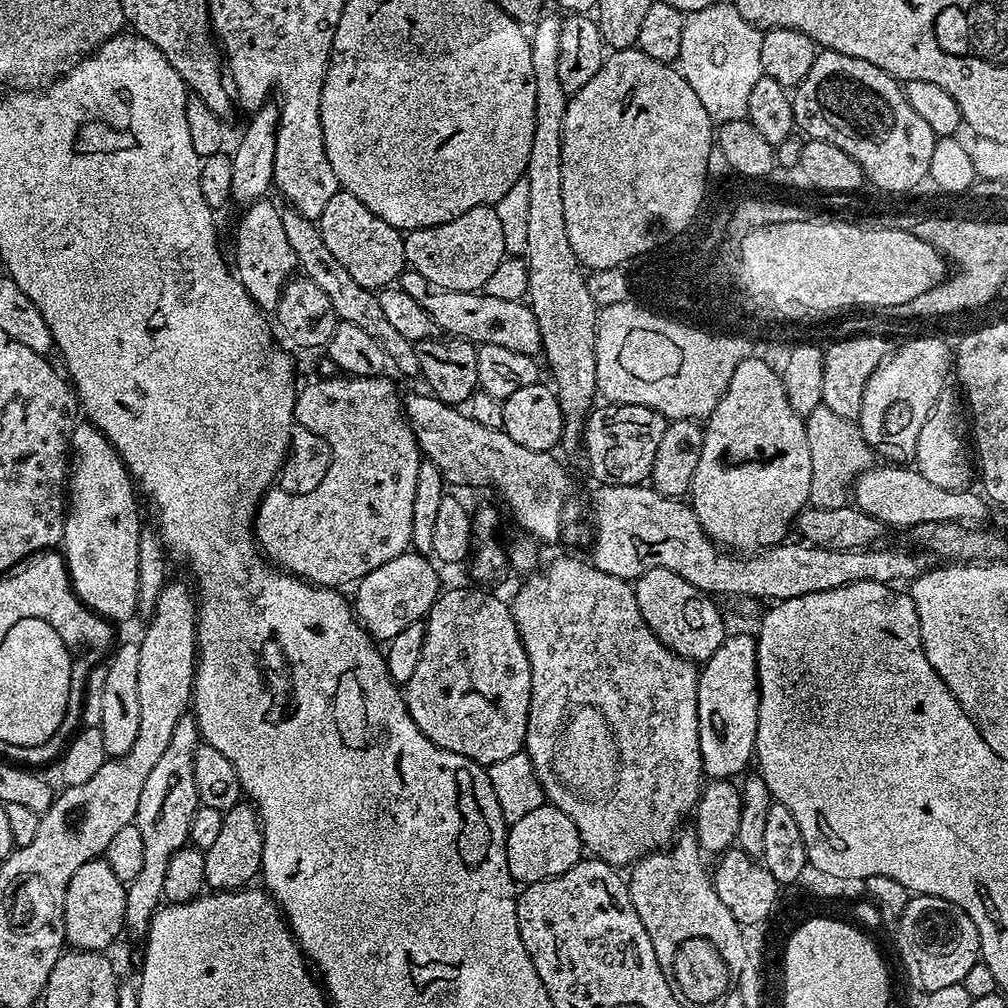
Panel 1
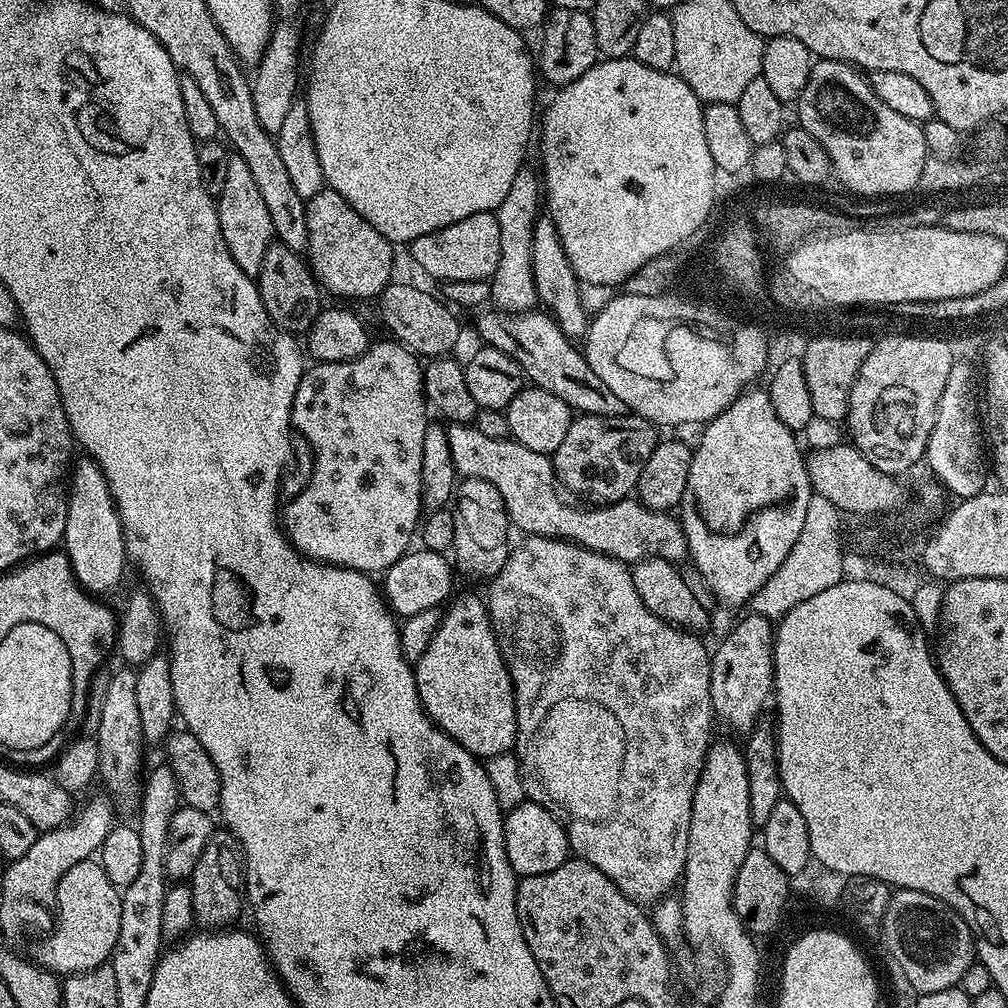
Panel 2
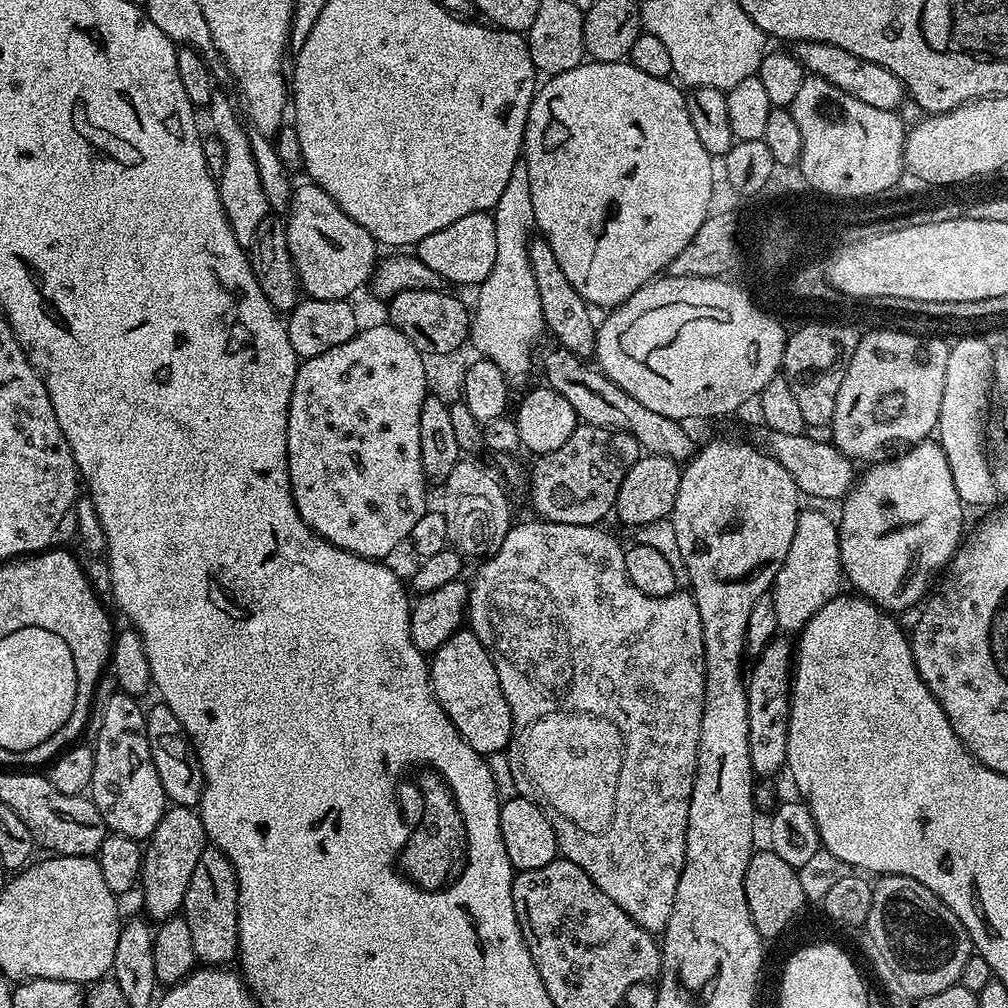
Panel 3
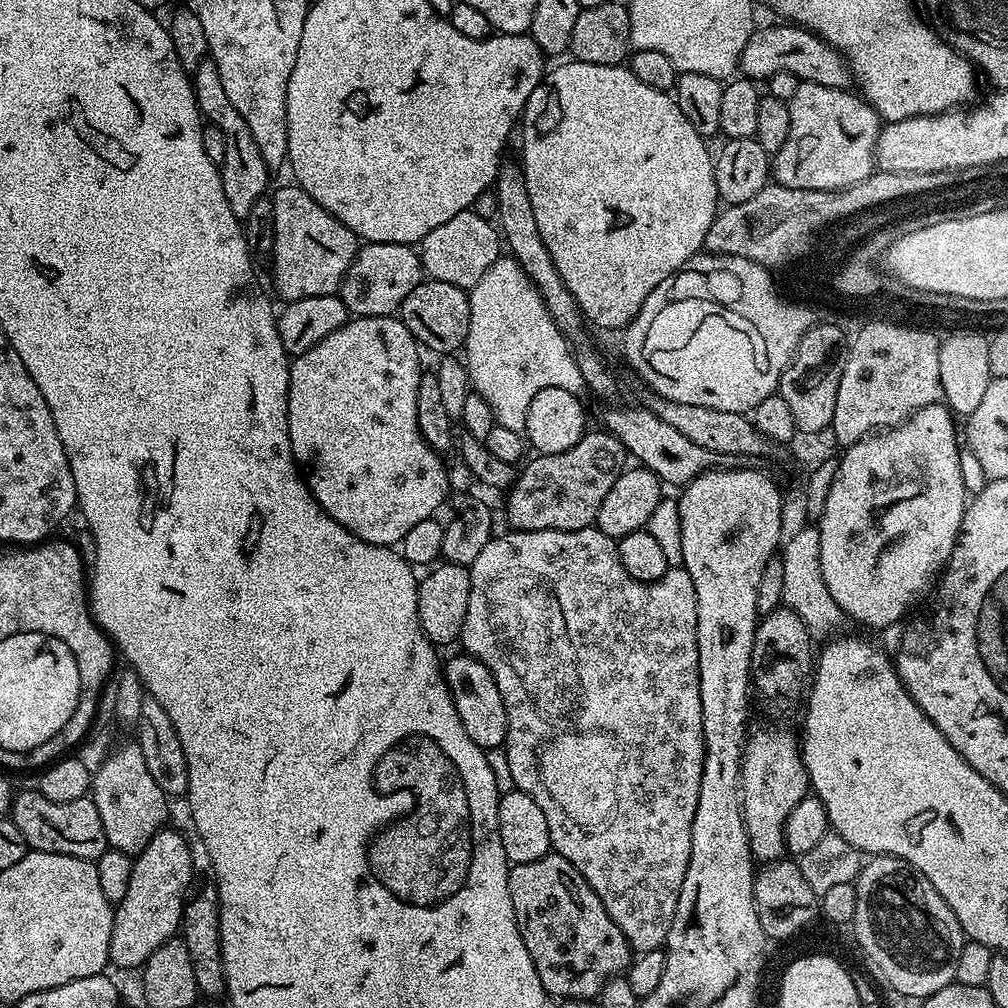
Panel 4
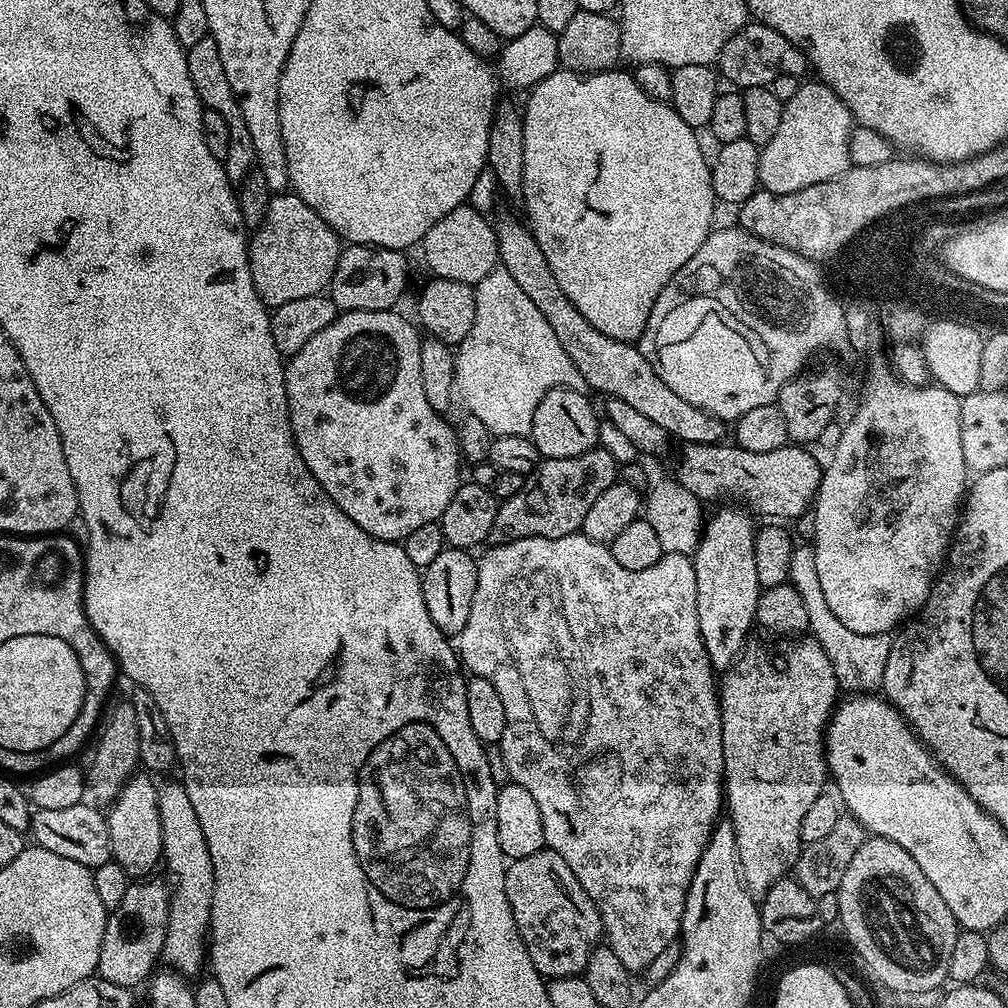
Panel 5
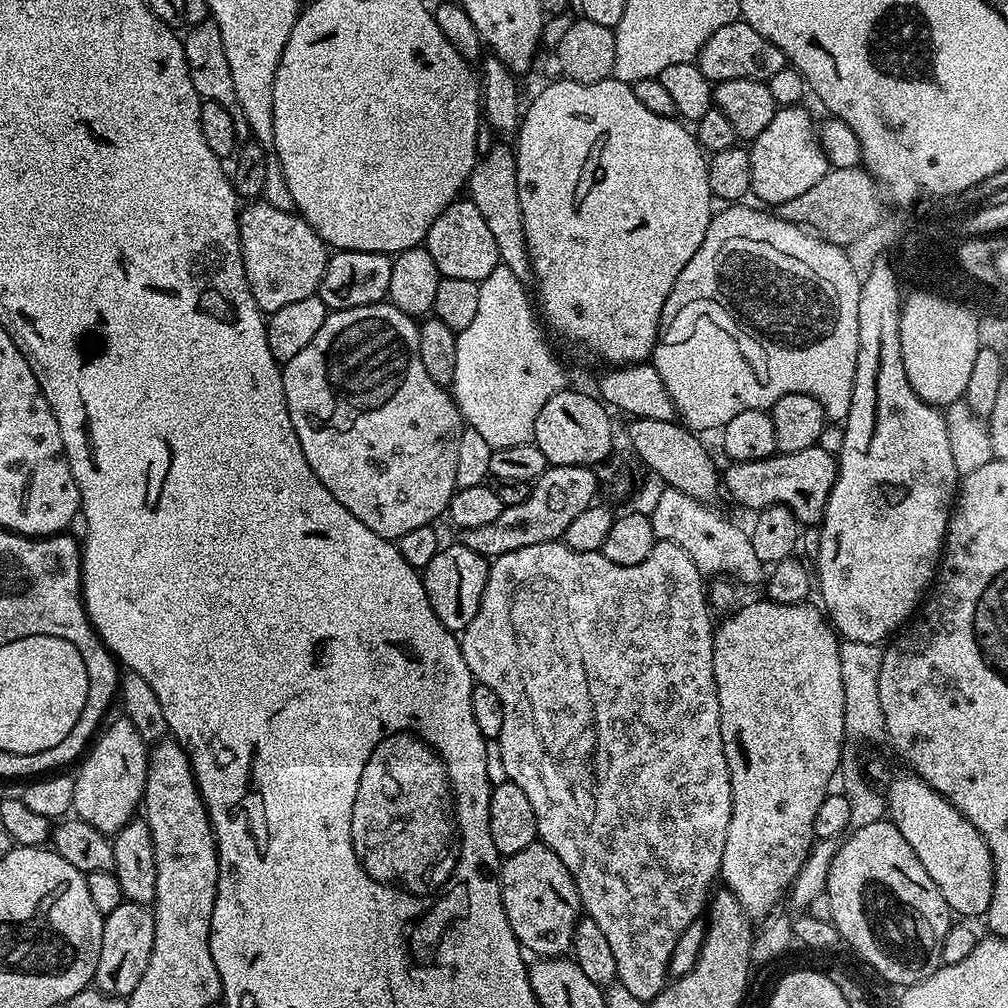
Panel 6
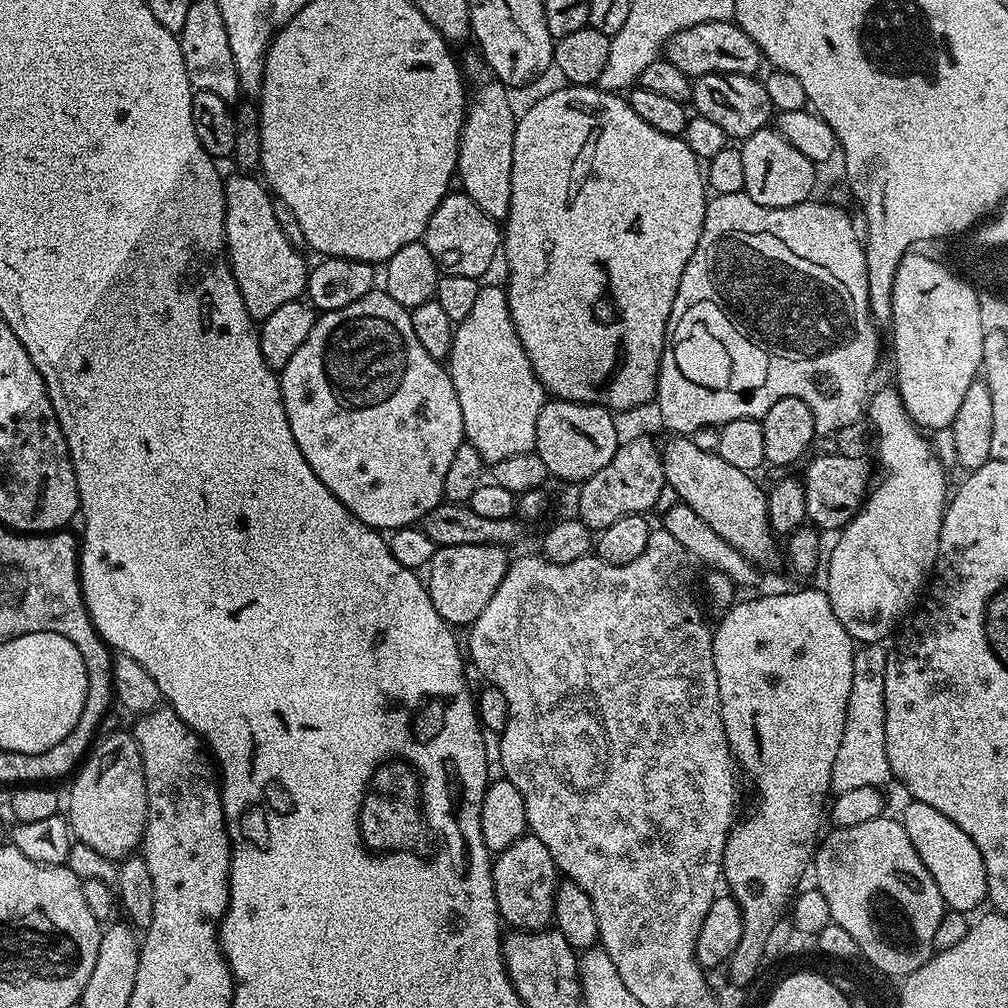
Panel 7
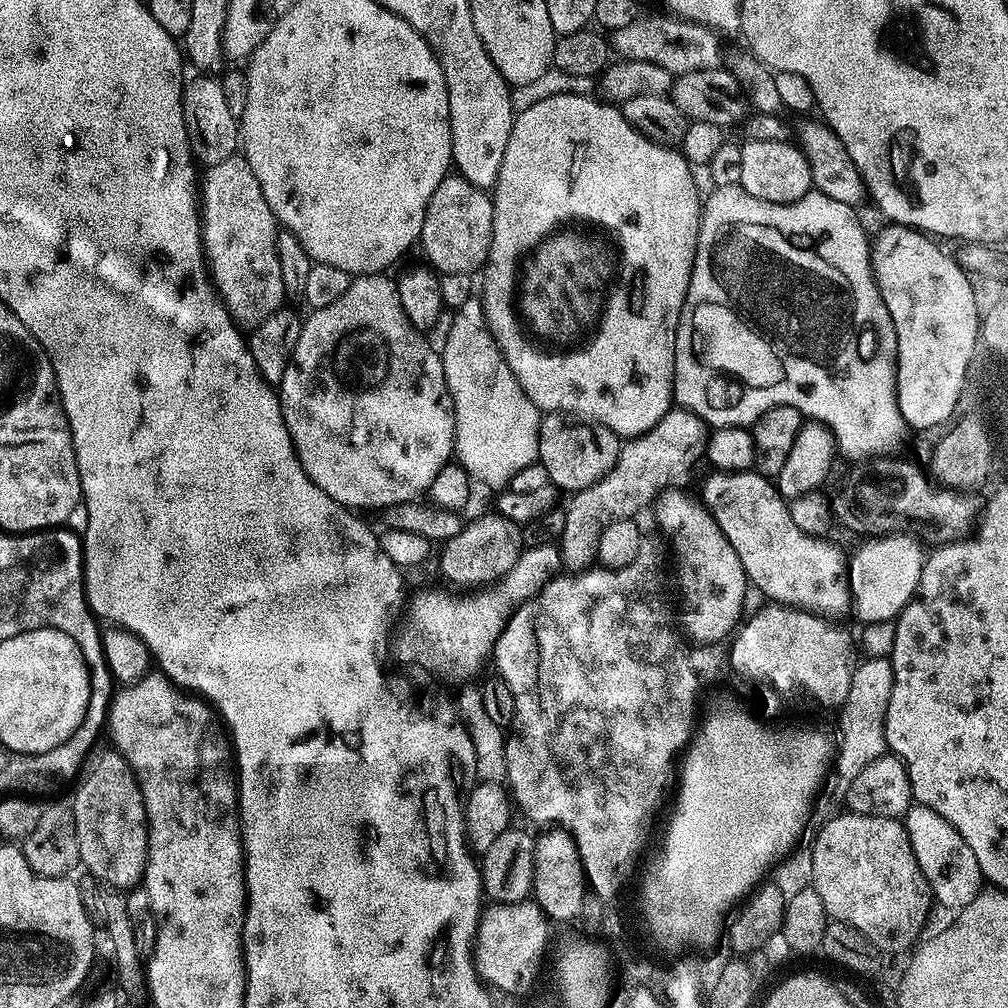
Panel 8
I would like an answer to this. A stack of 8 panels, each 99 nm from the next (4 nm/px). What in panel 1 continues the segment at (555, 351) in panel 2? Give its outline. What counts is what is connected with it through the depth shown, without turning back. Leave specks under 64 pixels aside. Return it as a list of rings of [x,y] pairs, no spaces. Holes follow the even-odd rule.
[[[411,270],[401,272],[398,286],[436,324],[441,333],[458,340],[468,340],[474,345],[506,346],[506,350],[514,350],[518,354],[535,357],[541,351],[538,318],[534,318],[531,307],[524,300],[507,300],[506,298],[490,298],[483,291],[459,292],[446,290],[442,286],[434,286],[422,278],[422,274]]]

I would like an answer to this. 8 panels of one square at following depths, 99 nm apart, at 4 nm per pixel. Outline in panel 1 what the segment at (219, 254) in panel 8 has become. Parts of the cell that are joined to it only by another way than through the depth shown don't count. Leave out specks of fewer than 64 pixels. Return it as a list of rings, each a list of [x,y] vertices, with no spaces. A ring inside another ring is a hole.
[[[338,190],[330,202],[326,202],[326,210],[322,210],[318,221],[322,234],[322,242],[330,249],[330,254],[342,262],[342,266],[358,282],[358,286],[366,286],[373,290],[395,285],[405,271],[404,236],[401,229],[382,222],[354,194]]]

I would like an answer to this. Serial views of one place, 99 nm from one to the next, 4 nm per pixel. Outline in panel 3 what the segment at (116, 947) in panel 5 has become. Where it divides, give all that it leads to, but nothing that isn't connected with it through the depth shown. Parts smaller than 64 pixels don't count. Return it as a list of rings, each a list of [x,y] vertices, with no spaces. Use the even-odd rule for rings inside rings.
[[[172,806],[158,822],[154,834],[144,848],[144,864],[140,868],[139,887],[144,887],[144,908],[152,922],[169,920],[183,909],[186,890],[190,886],[190,874],[202,857],[210,841],[200,821],[199,811]]]

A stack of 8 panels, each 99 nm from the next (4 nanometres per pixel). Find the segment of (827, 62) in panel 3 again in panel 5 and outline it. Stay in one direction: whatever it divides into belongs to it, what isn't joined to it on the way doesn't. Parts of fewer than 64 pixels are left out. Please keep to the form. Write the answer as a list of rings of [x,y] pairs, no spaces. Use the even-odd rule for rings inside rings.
[[[749,22],[742,30],[738,30],[738,34],[734,34],[730,42],[726,42],[718,61],[719,75],[723,79],[725,76],[732,83],[729,85],[740,90],[766,88],[774,82],[774,78],[783,76],[803,77],[804,71],[809,71],[809,68],[808,59],[801,48],[796,48],[794,42],[782,38],[778,30],[770,30],[770,26],[759,22]]]

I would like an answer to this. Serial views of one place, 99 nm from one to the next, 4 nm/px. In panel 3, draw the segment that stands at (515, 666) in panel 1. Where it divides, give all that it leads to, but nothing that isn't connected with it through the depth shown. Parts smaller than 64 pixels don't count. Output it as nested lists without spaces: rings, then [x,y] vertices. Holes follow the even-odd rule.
[[[471,630],[455,632],[450,638],[446,638],[446,642],[442,642],[438,651],[431,653],[430,679],[432,693],[442,706],[442,710],[450,718],[450,722],[454,722],[458,734],[462,734],[464,741],[475,752],[487,758],[495,752],[504,752],[507,749],[512,737],[510,706],[506,702],[506,694],[502,694],[502,686],[498,682],[498,670],[490,658],[490,654],[482,646],[482,642],[478,642],[478,638]]]

